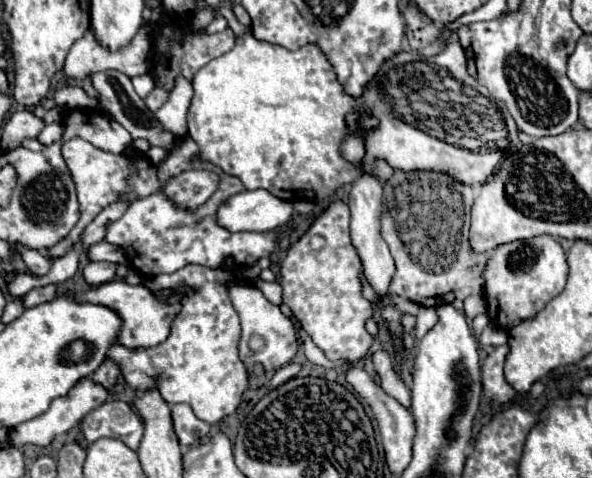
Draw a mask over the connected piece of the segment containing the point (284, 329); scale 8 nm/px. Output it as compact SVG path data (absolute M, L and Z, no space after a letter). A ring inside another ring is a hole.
M238 283L238 285L232 285L230 287L230 297L232 297L232 303L234 303L234 309L236 313L240 315L240 323L242 323L242 339L240 339L240 359L246 363L246 367L252 367L256 363L260 363L266 371L276 371L280 369L282 365L286 365L298 351L298 337L296 337L296 329L294 329L294 323L290 317L286 317L280 307L272 305L264 295L262 291L258 291L256 287L248 285L248 283ZM252 335L260 335L264 339L264 349L254 353L250 351L248 347L248 339Z

